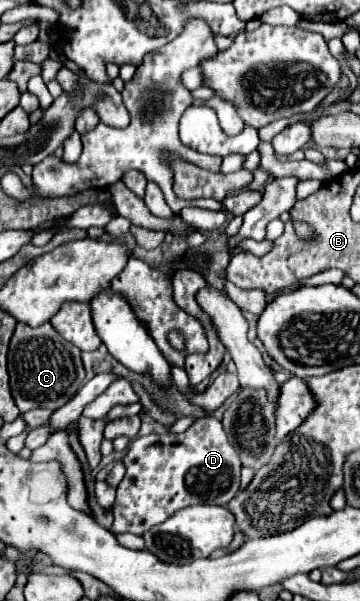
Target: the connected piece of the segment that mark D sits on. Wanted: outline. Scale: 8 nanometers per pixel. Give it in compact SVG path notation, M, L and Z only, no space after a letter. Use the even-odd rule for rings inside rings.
M202 417L194 421L184 433L180 435L146 435L138 437L128 445L126 457L126 477L118 485L116 491L116 501L114 501L114 523L112 531L114 533L134 533L134 535L144 535L150 527L164 523L170 519L176 511L198 505L198 503L208 503L208 505L228 505L228 501L238 493L240 489L240 459L234 447L228 443L226 433L222 429L222 423L216 417Z

